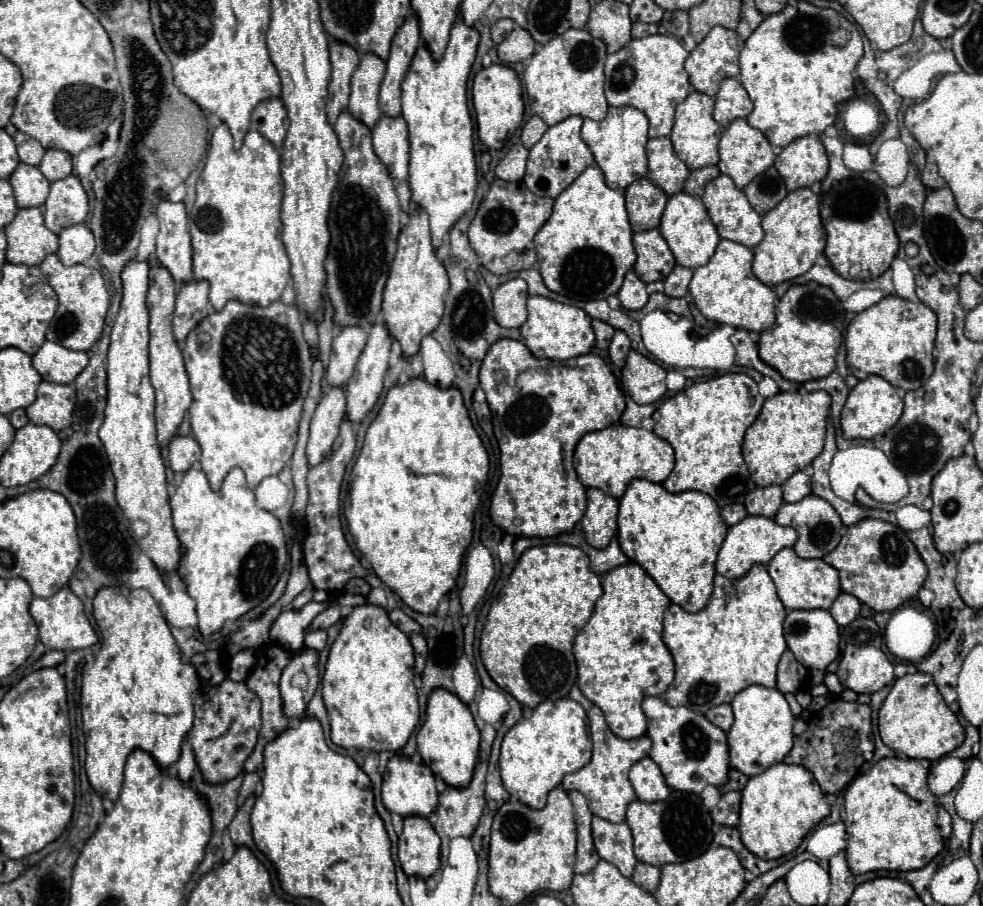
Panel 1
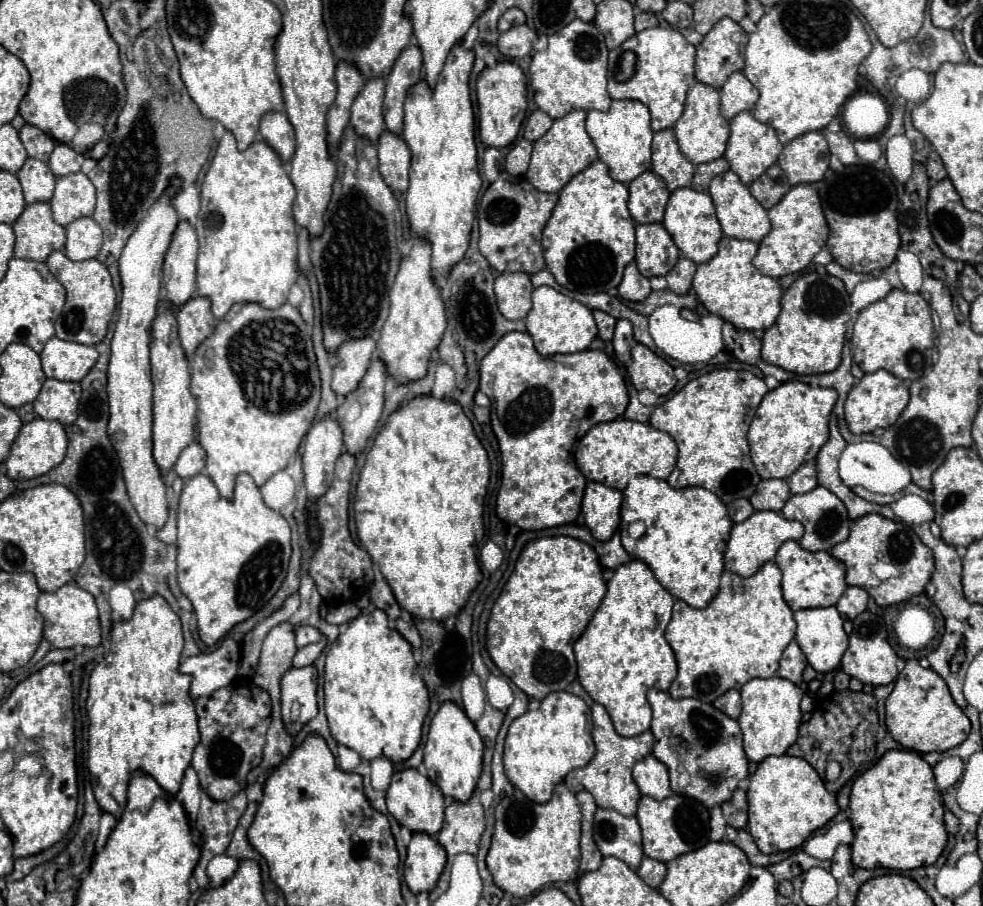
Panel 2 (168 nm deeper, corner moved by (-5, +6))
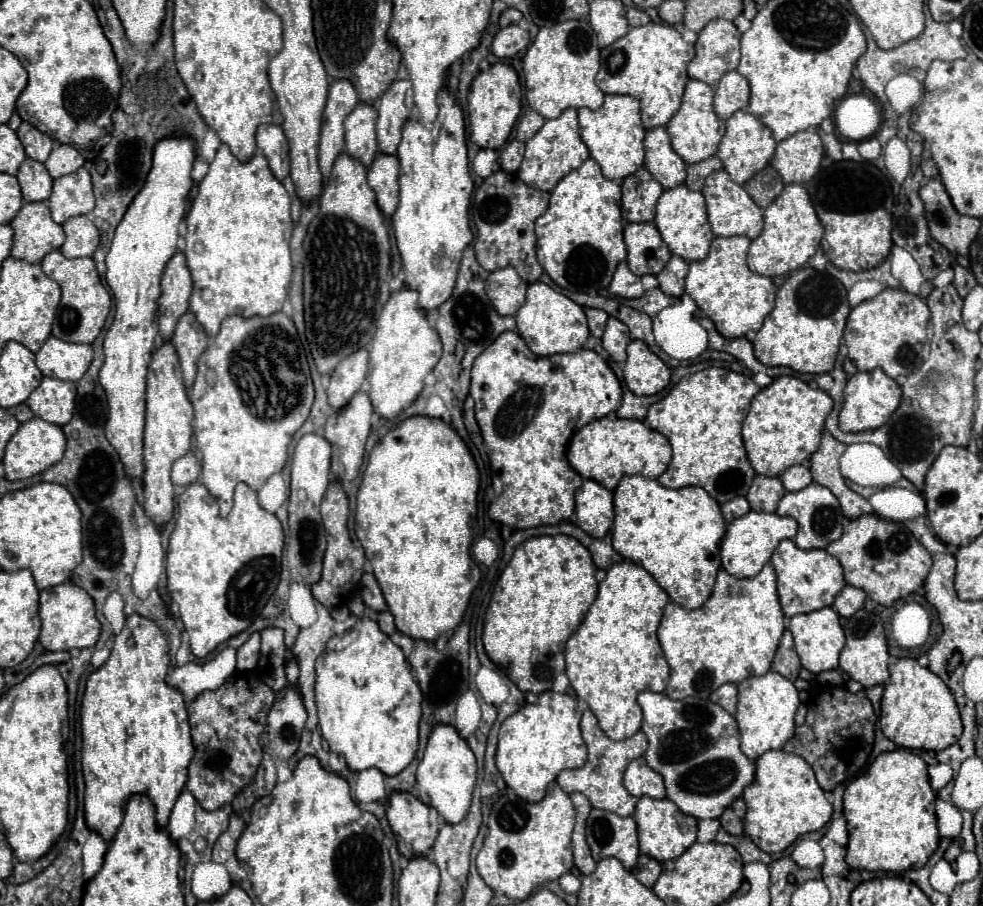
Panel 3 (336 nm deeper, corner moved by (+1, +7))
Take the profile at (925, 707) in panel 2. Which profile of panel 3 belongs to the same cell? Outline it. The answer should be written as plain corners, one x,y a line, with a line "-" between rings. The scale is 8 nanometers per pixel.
903,657
890,666
890,682
881,700
880,728
888,740
900,748
944,750
962,734
960,712
952,692
940,676
922,668
914,658

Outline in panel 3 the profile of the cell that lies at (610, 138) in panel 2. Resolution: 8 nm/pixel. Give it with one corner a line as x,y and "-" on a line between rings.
606,94
604,104
598,110
578,108
580,136
588,146
590,158
594,158
602,174
610,180
622,180
634,174
644,164
644,126
640,120
640,102
632,96

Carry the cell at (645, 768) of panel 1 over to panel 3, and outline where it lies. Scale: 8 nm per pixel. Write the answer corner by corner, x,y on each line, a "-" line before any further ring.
636,758
628,764
624,772
624,786
634,798
650,796
650,798
664,798
664,780
658,772
654,772
644,758

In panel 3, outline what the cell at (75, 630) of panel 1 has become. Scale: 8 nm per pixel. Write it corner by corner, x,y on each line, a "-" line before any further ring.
64,582
40,592
40,620
40,642
46,650
92,648
100,636
100,622
94,614
94,600
90,594
86,594
86,590
82,590
74,582

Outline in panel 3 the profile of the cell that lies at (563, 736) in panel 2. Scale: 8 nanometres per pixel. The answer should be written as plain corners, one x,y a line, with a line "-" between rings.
548,690
538,696
536,704
524,704
502,722
496,766
506,786
522,800
540,802
548,784
554,782
564,768
580,768
586,762
586,744
580,734
581,716
576,698

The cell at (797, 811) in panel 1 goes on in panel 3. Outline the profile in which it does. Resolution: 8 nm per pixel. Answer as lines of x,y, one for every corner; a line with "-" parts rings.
772,750
756,760
756,780
744,790
746,824
744,834
764,852
786,850
798,836
820,830
832,818
833,807
808,762
784,750

